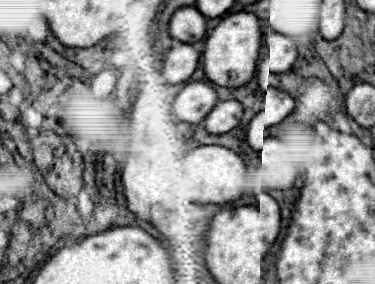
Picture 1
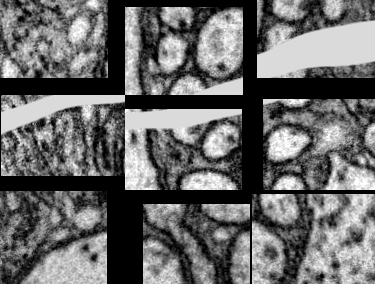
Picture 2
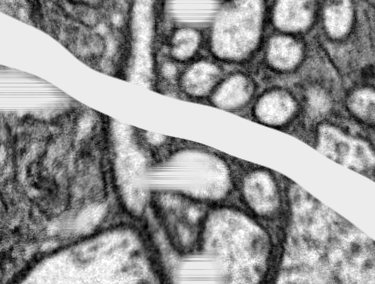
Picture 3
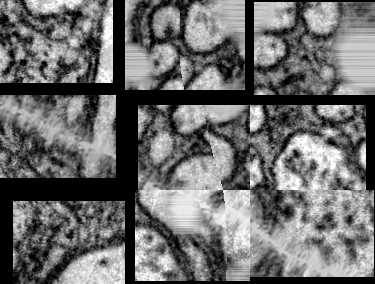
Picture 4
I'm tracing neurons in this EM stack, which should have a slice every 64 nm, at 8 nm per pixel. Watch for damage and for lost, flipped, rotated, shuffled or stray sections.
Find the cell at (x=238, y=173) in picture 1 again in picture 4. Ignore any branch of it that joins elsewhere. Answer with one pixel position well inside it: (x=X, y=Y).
(x=202, y=183)

